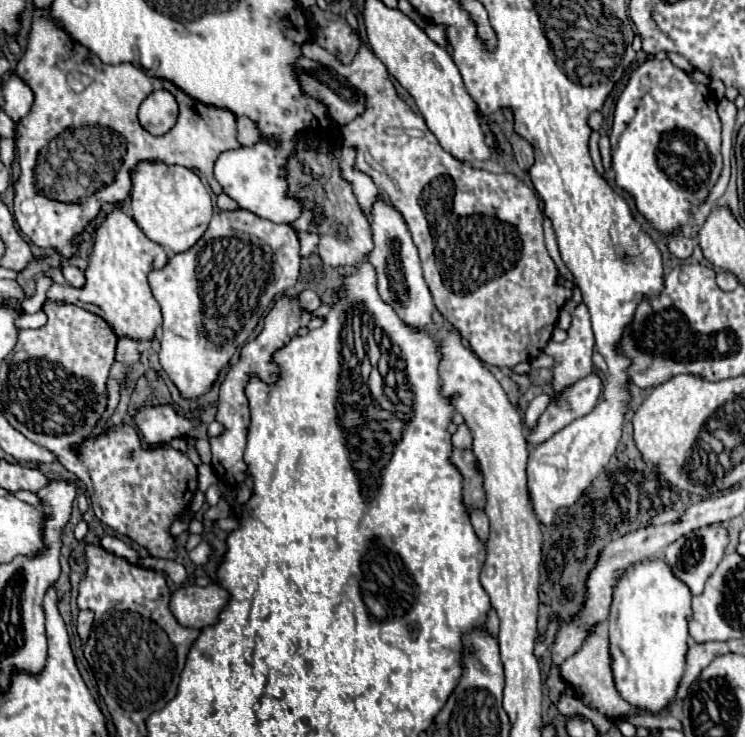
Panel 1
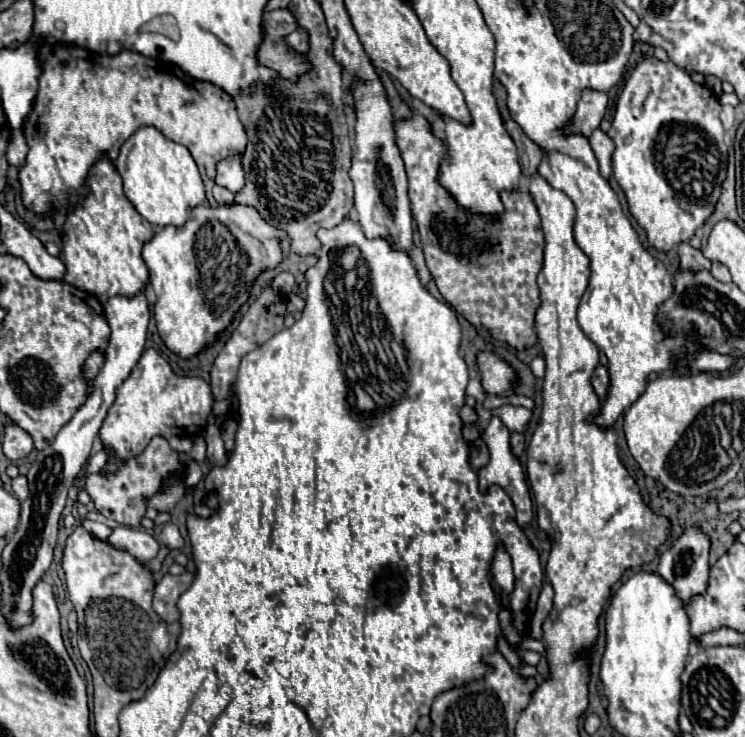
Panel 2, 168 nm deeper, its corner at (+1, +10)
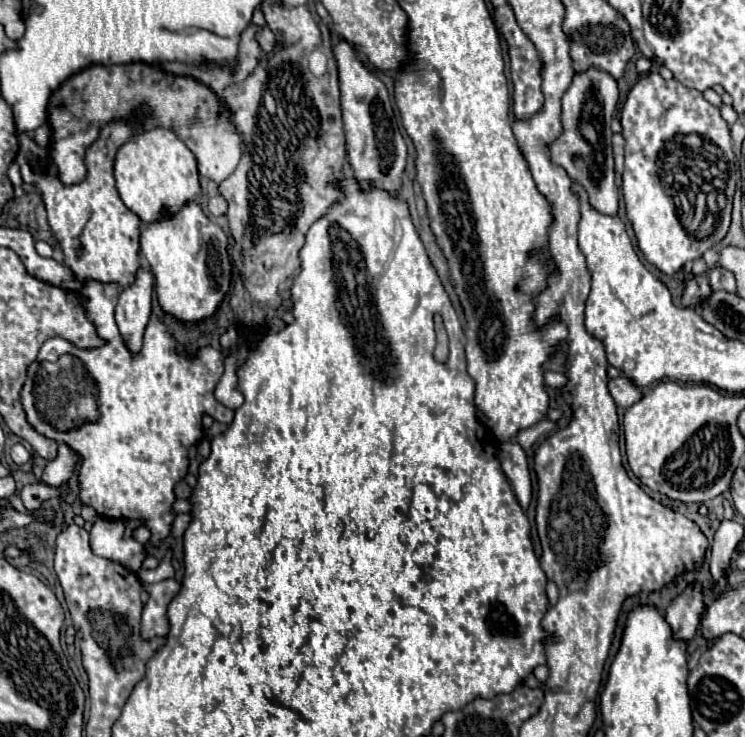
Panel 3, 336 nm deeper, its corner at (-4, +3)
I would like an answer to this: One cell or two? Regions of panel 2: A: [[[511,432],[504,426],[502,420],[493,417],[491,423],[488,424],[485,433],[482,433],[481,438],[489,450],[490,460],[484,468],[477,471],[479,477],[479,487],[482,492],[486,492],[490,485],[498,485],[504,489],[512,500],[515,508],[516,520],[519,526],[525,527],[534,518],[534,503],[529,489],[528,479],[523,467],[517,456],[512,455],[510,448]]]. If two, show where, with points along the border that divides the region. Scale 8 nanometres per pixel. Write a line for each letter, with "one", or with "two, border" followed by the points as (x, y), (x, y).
A: one

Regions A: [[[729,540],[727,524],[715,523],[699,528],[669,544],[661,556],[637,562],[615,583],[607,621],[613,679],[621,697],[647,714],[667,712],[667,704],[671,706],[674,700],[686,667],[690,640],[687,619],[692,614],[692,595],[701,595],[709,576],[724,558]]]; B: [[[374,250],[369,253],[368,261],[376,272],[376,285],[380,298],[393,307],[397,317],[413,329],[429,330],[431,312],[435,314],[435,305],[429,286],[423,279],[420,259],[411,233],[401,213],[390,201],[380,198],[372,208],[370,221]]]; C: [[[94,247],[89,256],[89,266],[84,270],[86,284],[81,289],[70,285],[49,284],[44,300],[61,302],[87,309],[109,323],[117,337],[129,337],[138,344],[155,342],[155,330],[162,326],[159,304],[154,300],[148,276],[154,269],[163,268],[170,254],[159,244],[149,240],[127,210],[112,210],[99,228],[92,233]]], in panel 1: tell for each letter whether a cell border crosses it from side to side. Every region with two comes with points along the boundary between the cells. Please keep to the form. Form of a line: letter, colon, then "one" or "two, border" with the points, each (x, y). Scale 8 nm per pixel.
A: two, border (662, 554), (672, 573), (689, 588), (691, 595)
B: one
C: one

